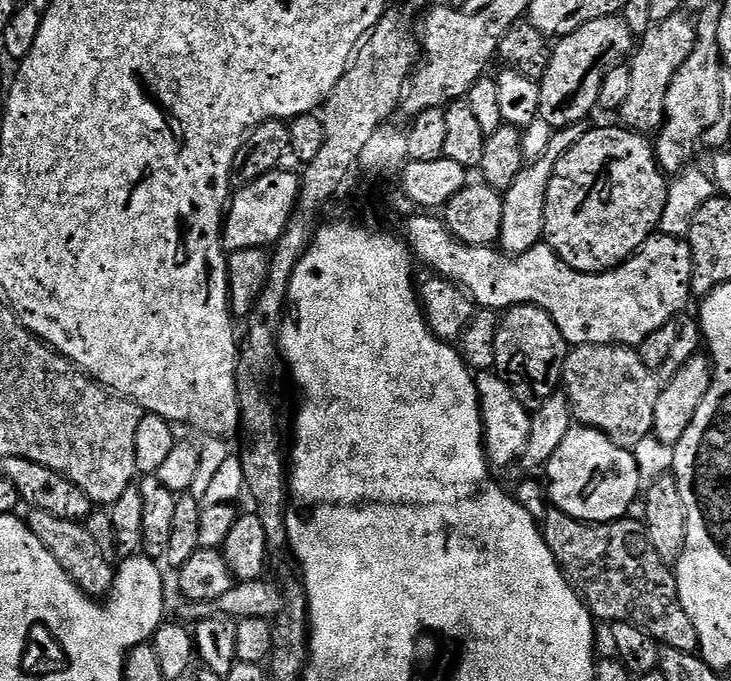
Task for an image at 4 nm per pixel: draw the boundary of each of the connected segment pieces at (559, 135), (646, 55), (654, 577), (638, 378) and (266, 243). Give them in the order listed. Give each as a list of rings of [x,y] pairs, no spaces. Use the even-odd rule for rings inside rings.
[[[587,123],[571,124],[569,128],[553,131],[545,153],[536,160],[525,163],[524,169],[514,178],[514,186],[503,193],[503,212],[501,232],[498,244],[509,256],[517,256],[530,250],[544,238],[544,219],[546,218],[546,190],[550,186],[550,178],[554,178],[554,170],[558,162],[567,152],[588,133]]]
[[[681,14],[679,16],[671,16],[662,22],[653,24],[652,27],[646,30],[644,36],[639,37],[638,43],[635,45],[634,51],[630,57],[630,95],[626,98],[626,102],[622,102],[620,111],[618,113],[619,123],[623,127],[629,128],[631,132],[638,132],[641,134],[656,134],[664,126],[664,111],[666,110],[666,90],[670,90],[670,82],[674,82],[674,74],[678,74],[678,70],[682,70],[682,62],[686,62],[686,58],[690,58],[690,54],[696,45],[696,25],[691,19],[686,18],[687,15]]]
[[[554,507],[545,511],[542,531],[564,575],[572,581],[597,621],[630,622],[646,630],[663,647],[695,653],[700,647],[698,630],[682,610],[675,571],[654,550],[639,519],[588,524],[570,518]]]
[[[578,344],[564,363],[562,391],[572,407],[573,417],[583,427],[597,428],[615,444],[635,449],[642,438],[653,435],[654,410],[662,381],[642,362],[635,347],[623,344]]]
[[[284,171],[262,174],[262,178],[237,187],[231,193],[222,229],[224,247],[228,252],[251,248],[267,249],[269,246],[274,246],[278,238],[282,238],[296,210],[296,199],[300,193],[300,176],[297,173]]]

